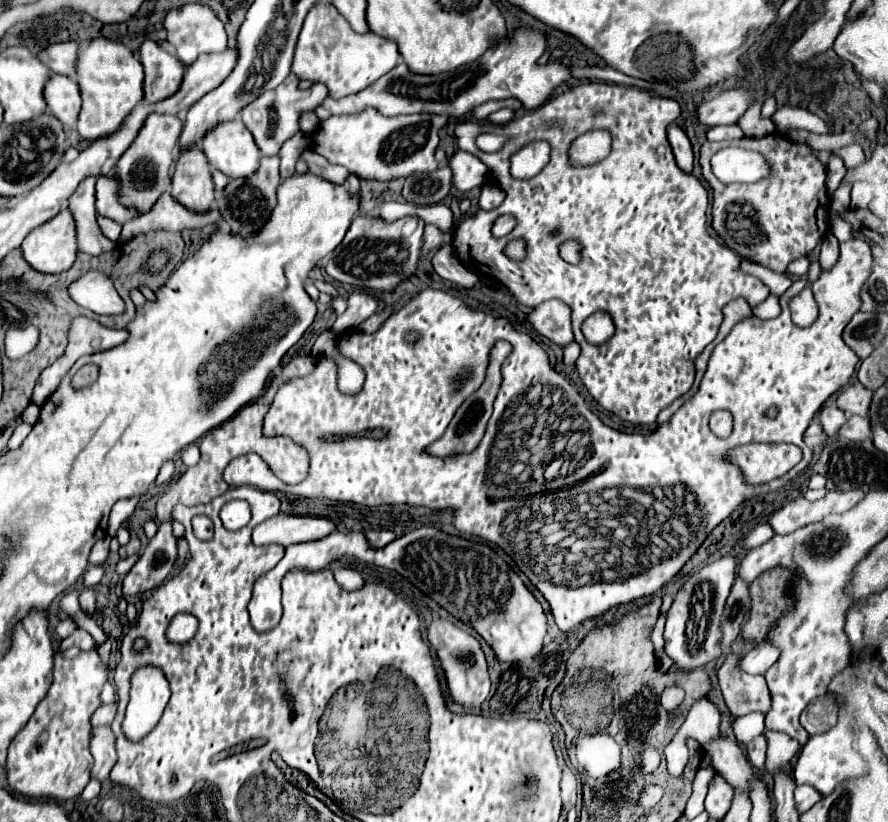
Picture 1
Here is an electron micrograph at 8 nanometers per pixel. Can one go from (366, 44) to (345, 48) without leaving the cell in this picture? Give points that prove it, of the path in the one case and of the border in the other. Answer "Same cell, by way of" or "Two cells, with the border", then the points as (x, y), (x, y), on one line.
Same cell, by way of (358, 52)

